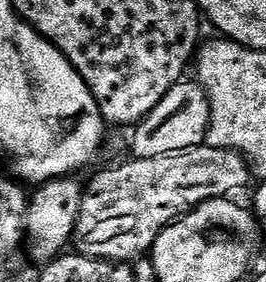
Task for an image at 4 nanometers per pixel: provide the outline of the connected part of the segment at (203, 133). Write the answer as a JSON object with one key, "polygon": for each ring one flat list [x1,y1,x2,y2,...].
{"polygon":[[180,80,166,93,157,108,136,125,131,144,132,157,137,159,156,159,157,156,176,154,202,145,207,138,211,119,208,94,198,81]]}

